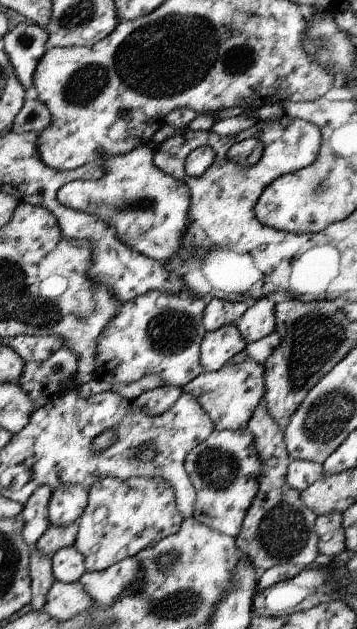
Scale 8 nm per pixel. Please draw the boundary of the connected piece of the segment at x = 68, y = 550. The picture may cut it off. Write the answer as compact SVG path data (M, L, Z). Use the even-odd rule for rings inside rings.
M77 545L65 547L54 557L56 579L65 583L80 582L81 577L89 572L86 562L85 553L81 553Z

